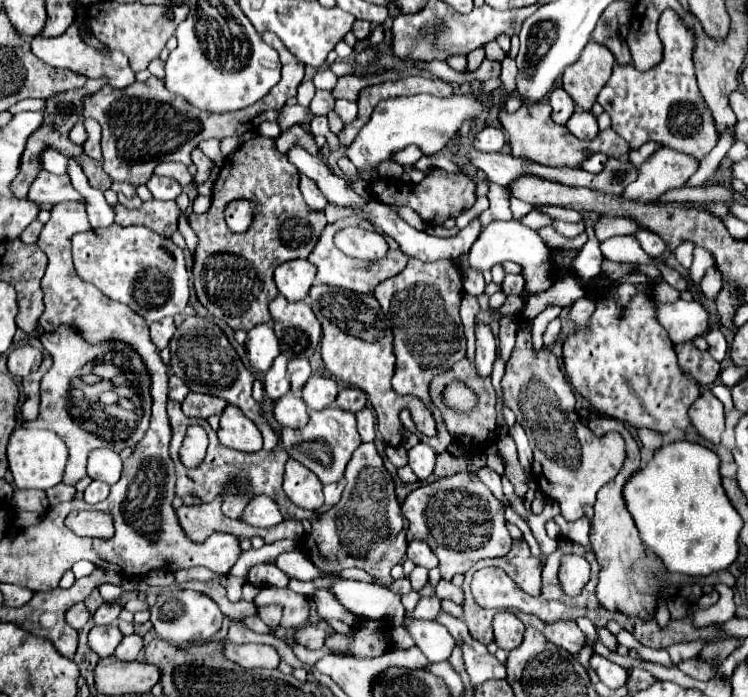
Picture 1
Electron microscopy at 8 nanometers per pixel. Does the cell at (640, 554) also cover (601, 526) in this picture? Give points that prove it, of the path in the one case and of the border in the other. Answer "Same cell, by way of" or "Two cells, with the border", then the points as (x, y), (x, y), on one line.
Same cell, by way of (621, 538)

